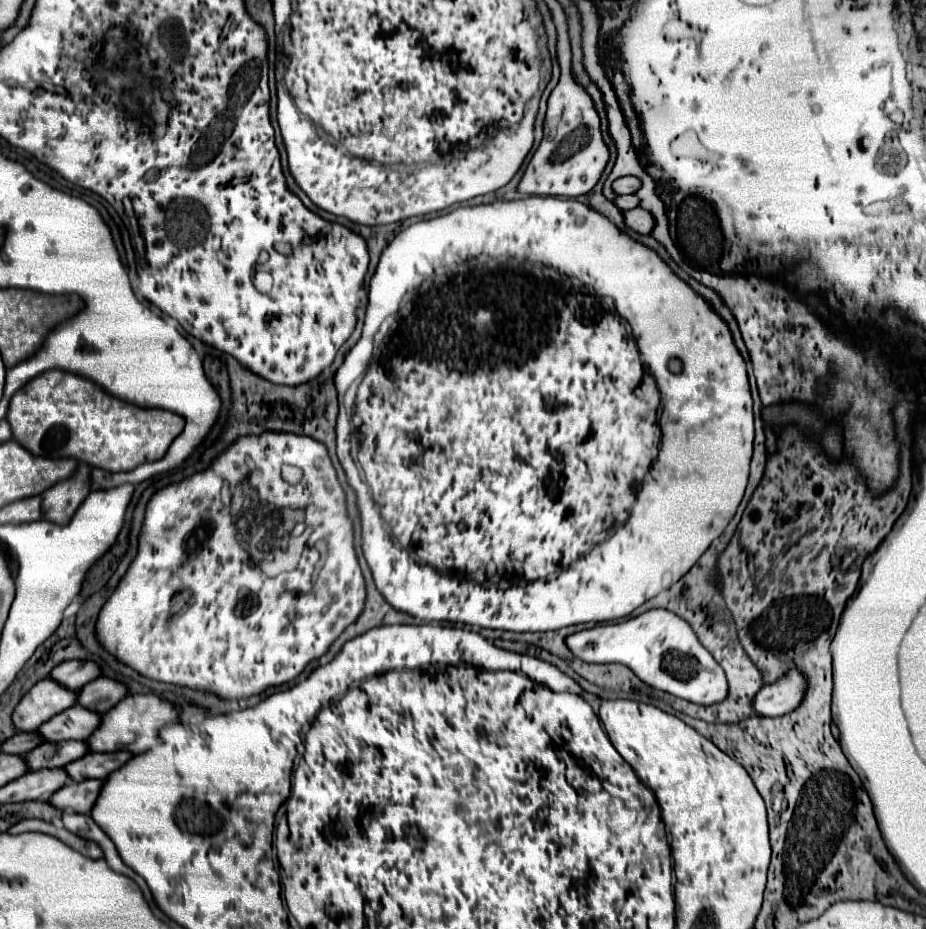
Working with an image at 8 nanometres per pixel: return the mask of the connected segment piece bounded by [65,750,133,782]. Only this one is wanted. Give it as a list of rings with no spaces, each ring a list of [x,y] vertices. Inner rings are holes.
[[[111,752],[111,754],[85,754],[83,758],[67,764],[65,772],[69,776],[71,782],[83,782],[89,778],[97,778],[103,780],[107,778],[107,774],[111,774],[113,770],[121,768],[127,758],[131,758],[133,754],[129,752]]]

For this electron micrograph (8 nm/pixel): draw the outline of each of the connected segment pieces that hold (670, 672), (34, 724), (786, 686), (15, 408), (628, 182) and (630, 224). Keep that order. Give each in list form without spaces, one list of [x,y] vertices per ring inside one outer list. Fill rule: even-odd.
[[[657,608],[619,624],[595,626],[575,632],[571,634],[571,638],[567,638],[567,646],[571,646],[571,652],[583,662],[625,664],[647,686],[695,704],[709,706],[721,702],[727,696],[727,680],[723,668],[715,662],[713,654],[699,642],[693,628],[669,610]]]
[[[51,678],[37,682],[17,704],[13,712],[13,724],[19,732],[39,730],[43,722],[53,718],[55,714],[75,706],[77,694],[59,686]]]
[[[791,670],[783,682],[763,686],[753,698],[753,710],[759,716],[783,716],[791,712],[803,700],[805,676],[799,670]]]
[[[61,370],[43,372],[27,382],[21,390],[17,390],[9,402],[7,422],[11,424],[13,438],[31,454],[45,458],[75,458],[107,472],[131,470],[143,462],[161,460],[185,426],[185,420],[169,410],[139,408],[135,404],[127,404],[103,392],[97,384]]]
[[[617,178],[613,182],[613,192],[615,194],[635,194],[635,190],[639,190],[639,180],[637,178]]]
[[[633,208],[633,210],[623,212],[623,220],[625,220],[627,228],[631,228],[639,234],[649,234],[651,226],[653,226],[651,214],[647,214],[643,208]]]

